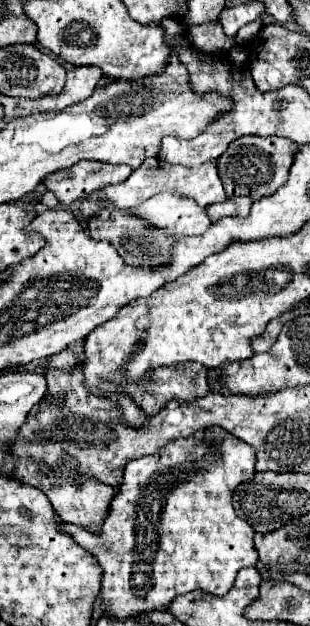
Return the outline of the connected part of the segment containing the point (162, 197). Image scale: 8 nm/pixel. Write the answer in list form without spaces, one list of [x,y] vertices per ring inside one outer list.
[[[158,194],[136,206],[132,212],[146,218],[152,226],[178,236],[202,234],[212,224],[206,208],[178,194]]]

